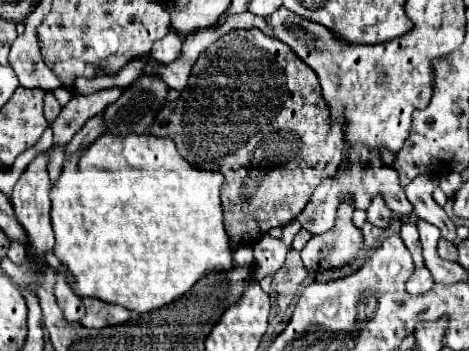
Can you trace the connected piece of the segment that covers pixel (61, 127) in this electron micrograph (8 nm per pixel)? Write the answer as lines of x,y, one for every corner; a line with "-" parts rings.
128,86
106,88
88,96
72,96
72,100
62,108
62,112
50,124
54,132
54,144
68,144
70,138
86,124
88,118
102,114
106,106
114,104

